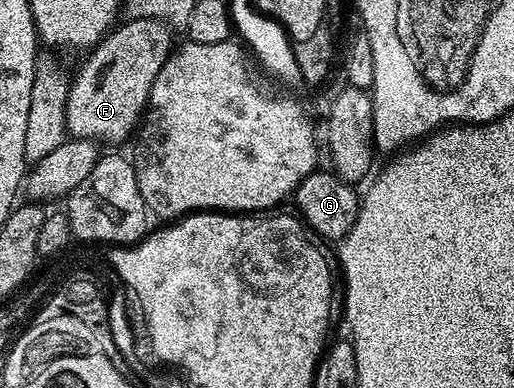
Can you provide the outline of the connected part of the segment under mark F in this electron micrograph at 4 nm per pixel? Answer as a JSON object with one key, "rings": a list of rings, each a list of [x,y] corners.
{"rings":[[[127,19],[116,24],[94,49],[66,86],[67,132],[86,141],[123,141],[136,132],[153,91],[157,71],[173,51],[172,30],[163,21]]]}

